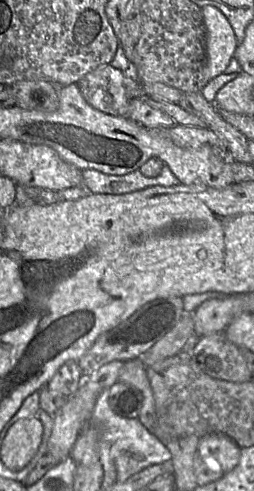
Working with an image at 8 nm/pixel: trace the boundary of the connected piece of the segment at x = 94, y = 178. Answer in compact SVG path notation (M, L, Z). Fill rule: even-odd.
M164 165L161 173L156 177L144 176L136 170L125 175L104 174L97 170L83 170L82 182L87 193L91 194L126 194L151 186L173 186L180 184L178 178L170 168Z

